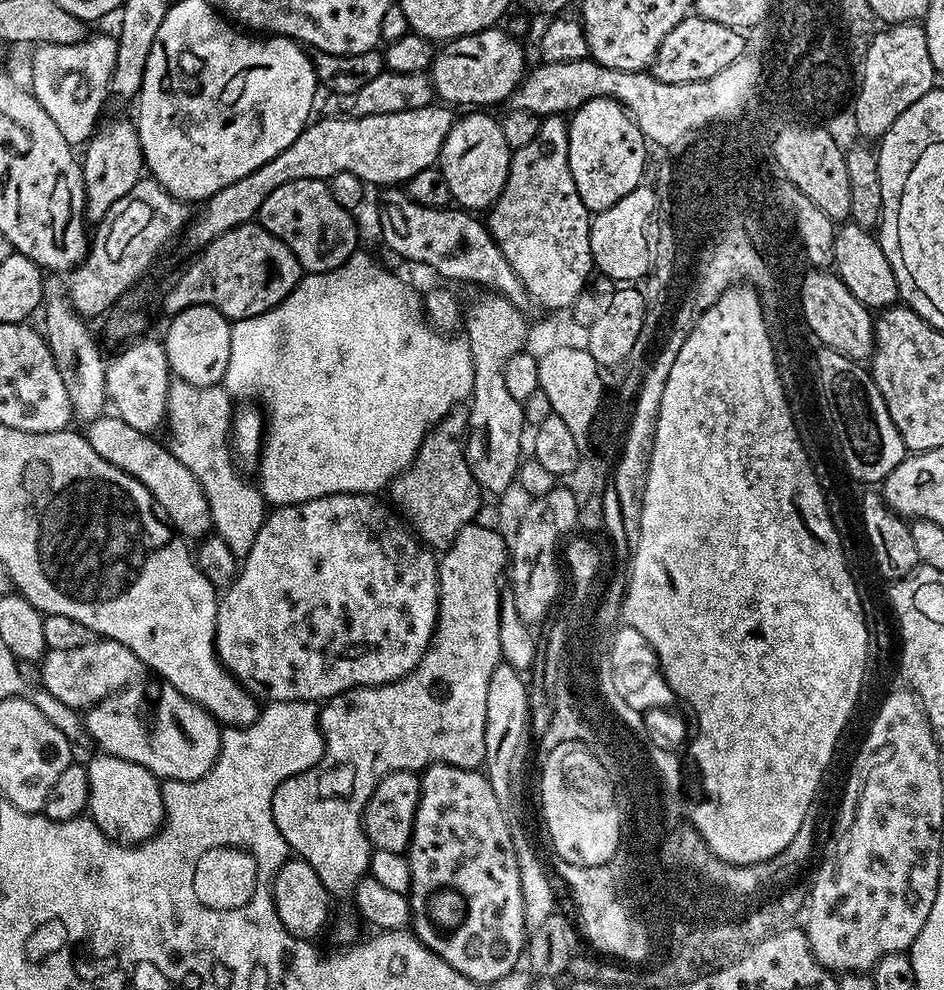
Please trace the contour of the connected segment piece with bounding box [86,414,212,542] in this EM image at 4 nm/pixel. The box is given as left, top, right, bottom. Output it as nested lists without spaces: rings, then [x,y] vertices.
[[[115,414],[99,416],[97,420],[91,421],[87,428],[86,439],[90,442],[94,454],[106,458],[110,466],[130,474],[130,478],[142,482],[142,486],[150,490],[158,506],[162,506],[173,529],[179,535],[192,542],[209,535],[212,519],[204,491],[198,486],[194,474],[190,474],[190,470],[186,470],[186,466],[182,466],[182,462],[174,458],[168,447],[161,441],[159,444],[153,435],[142,430],[134,430],[134,426],[126,426],[126,422],[122,422]]]

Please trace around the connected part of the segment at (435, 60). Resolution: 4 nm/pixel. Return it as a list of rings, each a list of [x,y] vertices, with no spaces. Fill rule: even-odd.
[[[500,26],[447,41],[441,47],[444,49],[441,52],[439,49],[432,58],[430,79],[433,93],[448,106],[488,106],[484,104],[509,101],[528,70],[521,44],[517,37]]]

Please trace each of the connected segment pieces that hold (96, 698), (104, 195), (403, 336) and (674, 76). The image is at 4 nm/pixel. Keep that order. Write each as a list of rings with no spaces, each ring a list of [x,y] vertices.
[[[103,638],[93,639],[92,643],[77,646],[75,650],[45,651],[38,665],[43,691],[54,694],[58,702],[66,702],[66,706],[77,710],[93,708],[107,696],[114,696],[128,685],[137,683],[145,671],[134,650],[122,646],[122,642]]]
[[[131,119],[106,120],[93,132],[92,139],[83,149],[84,156],[82,152],[84,215],[92,222],[99,222],[106,214],[106,210],[110,210],[114,202],[118,202],[118,198],[130,194],[130,190],[134,190],[146,168],[144,151],[135,123]]]
[[[357,250],[355,254],[342,266],[338,266],[329,272],[314,272],[311,274],[304,274],[300,277],[299,284],[296,289],[285,298],[281,304],[274,306],[270,310],[266,310],[262,314],[258,314],[254,318],[246,318],[245,320],[237,320],[232,324],[232,333],[230,334],[230,360],[226,366],[226,374],[222,381],[222,386],[228,392],[228,395],[240,402],[255,402],[262,409],[266,417],[266,431],[264,434],[264,442],[260,449],[260,459],[258,461],[258,469],[260,468],[260,480],[258,479],[258,487],[260,493],[264,496],[265,501],[272,506],[283,506],[285,504],[305,504],[307,500],[314,498],[322,498],[323,496],[333,496],[334,494],[358,494],[359,492],[365,494],[376,494],[381,490],[379,488],[387,489],[394,477],[399,472],[403,472],[408,467],[409,462],[415,458],[416,452],[422,446],[424,436],[428,430],[443,418],[447,412],[451,412],[453,408],[457,407],[461,402],[467,401],[472,394],[472,387],[474,386],[474,362],[472,355],[468,349],[467,339],[459,338],[455,340],[452,334],[441,334],[437,329],[433,328],[428,323],[424,309],[422,307],[421,293],[416,293],[406,281],[400,276],[395,276],[392,272],[387,272],[370,253],[364,250]]]
[[[689,14],[684,17],[666,38],[662,38],[662,46],[658,46],[658,54],[652,60],[651,73],[662,82],[698,82],[709,80],[718,74],[718,70],[726,70],[730,62],[745,55],[745,33],[739,28],[724,26],[722,22],[708,20],[705,16]]]

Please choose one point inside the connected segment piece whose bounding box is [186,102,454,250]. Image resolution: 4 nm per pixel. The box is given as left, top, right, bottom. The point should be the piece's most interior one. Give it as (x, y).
(388, 149)

